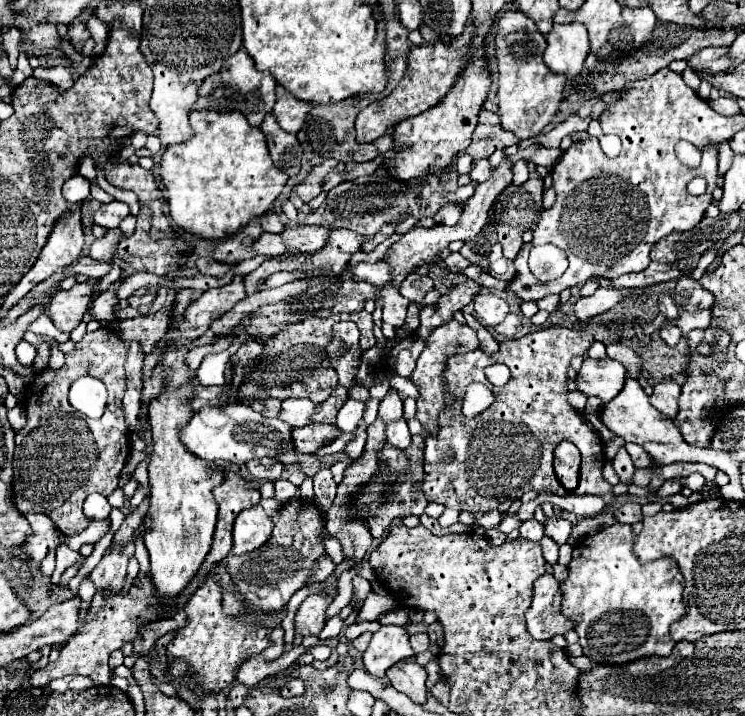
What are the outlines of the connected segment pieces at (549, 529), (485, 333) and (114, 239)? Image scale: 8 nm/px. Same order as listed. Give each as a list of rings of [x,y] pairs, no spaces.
[[[553,516],[553,518],[547,518],[547,524],[545,524],[545,534],[549,538],[553,538],[559,546],[561,544],[567,544],[569,540],[569,534],[573,530],[573,524],[561,516]]]
[[[465,314],[465,320],[467,320],[467,326],[471,326],[475,332],[477,332],[477,338],[479,338],[479,348],[485,352],[485,354],[495,354],[499,350],[499,342],[489,334],[489,330],[471,314]]]
[[[107,230],[107,234],[103,238],[97,238],[91,248],[89,248],[89,256],[93,260],[99,260],[99,262],[111,262],[111,256],[113,256],[113,250],[115,250],[115,244],[119,242],[119,236],[121,232],[119,230]]]

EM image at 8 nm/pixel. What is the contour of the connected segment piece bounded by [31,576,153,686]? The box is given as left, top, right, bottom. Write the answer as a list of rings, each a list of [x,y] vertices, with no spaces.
[[[149,576],[141,580],[139,588],[131,586],[131,590],[127,594],[95,594],[93,598],[93,608],[95,616],[85,624],[85,628],[69,638],[69,642],[63,646],[59,660],[47,664],[47,668],[33,672],[31,676],[31,684],[33,686],[47,686],[47,682],[51,682],[53,678],[63,678],[67,674],[83,674],[89,676],[97,686],[109,684],[111,680],[111,668],[107,664],[107,658],[113,650],[121,648],[127,642],[133,642],[133,638],[137,636],[137,628],[143,622],[151,622],[153,620],[153,610],[151,610],[151,602],[149,602],[149,594],[153,594],[153,586],[149,586]]]

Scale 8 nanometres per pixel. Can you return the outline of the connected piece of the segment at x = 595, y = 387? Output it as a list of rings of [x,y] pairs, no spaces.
[[[585,360],[577,372],[577,388],[587,396],[599,396],[609,404],[625,386],[625,368],[615,360]]]

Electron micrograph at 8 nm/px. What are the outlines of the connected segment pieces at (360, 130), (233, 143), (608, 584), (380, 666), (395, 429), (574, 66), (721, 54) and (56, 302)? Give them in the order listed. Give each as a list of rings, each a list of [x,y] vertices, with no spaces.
[[[467,26],[461,38],[455,38],[451,44],[435,42],[435,44],[421,44],[421,46],[411,46],[409,56],[407,56],[407,70],[403,78],[399,80],[397,88],[385,96],[383,100],[377,100],[363,108],[355,120],[355,130],[357,130],[357,142],[373,142],[381,138],[389,128],[399,124],[401,120],[409,116],[417,116],[425,112],[429,106],[437,104],[447,92],[449,86],[453,86],[453,78],[457,78],[457,70],[461,68],[461,58],[465,58],[465,46],[469,46],[469,38],[473,36],[473,26]]]
[[[193,110],[189,124],[195,130],[193,138],[181,146],[169,146],[159,164],[169,214],[179,228],[199,238],[233,236],[253,218],[273,208],[273,200],[281,194],[287,174],[277,168],[273,170],[261,130],[249,126],[243,114]]]
[[[613,524],[609,528],[603,528],[601,532],[597,532],[595,536],[587,536],[583,538],[579,544],[575,544],[573,548],[573,558],[569,562],[569,578],[561,584],[561,614],[569,620],[575,620],[575,632],[579,634],[579,644],[583,646],[583,654],[593,660],[595,664],[605,664],[605,666],[623,666],[623,664],[629,664],[629,662],[635,662],[637,658],[649,658],[649,656],[669,656],[675,642],[669,634],[669,628],[673,622],[681,620],[685,616],[685,606],[683,606],[683,600],[681,600],[681,592],[683,592],[683,576],[677,568],[677,564],[673,560],[667,560],[667,558],[661,558],[661,560],[655,560],[655,562],[649,562],[649,564],[641,564],[635,554],[631,552],[631,544],[633,544],[633,538],[635,534],[631,532],[631,526],[629,524]]]
[[[381,626],[379,632],[373,634],[367,650],[363,652],[365,670],[373,676],[385,678],[385,672],[399,662],[401,658],[413,656],[413,648],[409,646],[409,634],[401,626]]]
[[[403,418],[389,422],[385,432],[387,432],[387,442],[399,450],[405,450],[411,444],[411,432],[409,432],[407,422]]]
[[[579,22],[553,24],[547,34],[547,50],[543,54],[543,60],[551,72],[563,74],[569,82],[573,82],[581,74],[587,54],[589,40],[585,26]]]
[[[703,48],[687,60],[687,66],[707,74],[719,74],[729,68],[727,48]]]
[[[87,282],[75,284],[71,290],[59,290],[47,308],[51,322],[61,332],[69,334],[81,322],[81,318],[87,310],[87,304],[89,304],[89,296],[93,292],[95,292],[93,286],[89,286]]]

